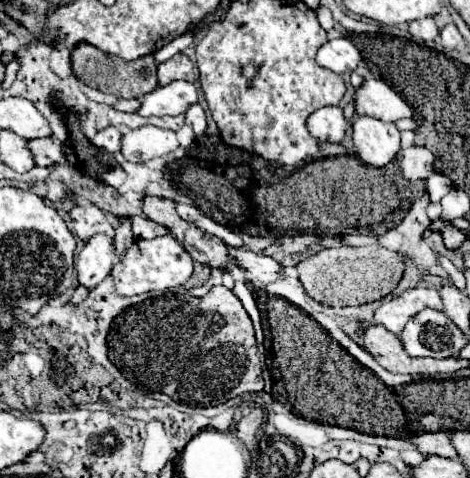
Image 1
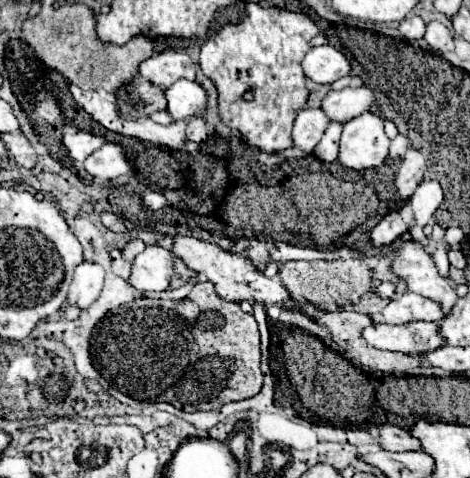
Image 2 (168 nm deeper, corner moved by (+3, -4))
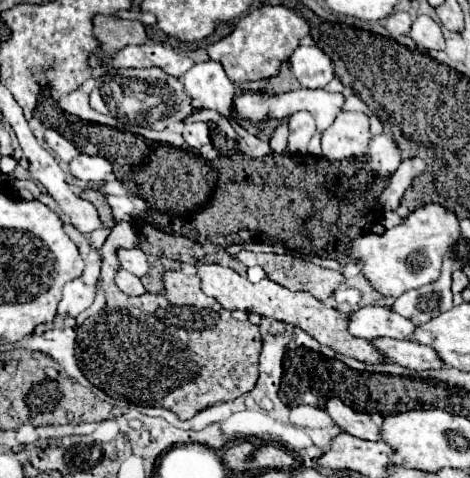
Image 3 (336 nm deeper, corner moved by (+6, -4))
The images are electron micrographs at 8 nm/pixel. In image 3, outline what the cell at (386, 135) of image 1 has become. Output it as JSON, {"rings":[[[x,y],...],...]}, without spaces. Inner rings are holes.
{"rings":[[[363,113],[337,115],[333,125],[321,135],[323,157],[329,161],[341,161],[347,157],[365,157],[369,133],[369,117]]]}

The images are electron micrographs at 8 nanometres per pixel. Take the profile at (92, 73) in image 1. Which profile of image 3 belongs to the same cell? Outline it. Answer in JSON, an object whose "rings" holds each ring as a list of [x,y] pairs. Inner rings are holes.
{"rings":[[[111,15],[93,17],[95,37],[101,41],[103,51],[115,53],[125,45],[141,45],[147,41],[145,25],[133,19],[121,19]]]}

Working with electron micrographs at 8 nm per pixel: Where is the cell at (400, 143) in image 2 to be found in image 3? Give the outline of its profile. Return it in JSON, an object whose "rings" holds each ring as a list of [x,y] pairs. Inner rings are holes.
{"rings":[[[375,135],[371,141],[369,141],[369,167],[375,171],[377,177],[385,179],[389,177],[401,163],[401,157],[399,157],[399,149],[397,145],[385,137],[385,135]]]}

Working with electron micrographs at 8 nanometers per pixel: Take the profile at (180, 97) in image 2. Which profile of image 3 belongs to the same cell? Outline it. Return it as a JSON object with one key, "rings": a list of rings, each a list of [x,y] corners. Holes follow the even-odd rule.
{"rings":[[[203,61],[193,65],[183,77],[185,93],[193,99],[193,107],[217,109],[223,117],[233,121],[231,99],[235,95],[235,85],[225,75],[225,69],[217,61]]]}

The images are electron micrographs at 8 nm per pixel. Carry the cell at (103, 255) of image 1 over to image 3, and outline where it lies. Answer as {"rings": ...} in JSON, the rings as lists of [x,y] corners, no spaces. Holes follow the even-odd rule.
{"rings":[[[81,279],[69,281],[63,287],[63,299],[59,301],[57,313],[61,317],[77,317],[79,313],[83,313],[93,303],[95,293],[97,293],[97,287],[85,285]]]}

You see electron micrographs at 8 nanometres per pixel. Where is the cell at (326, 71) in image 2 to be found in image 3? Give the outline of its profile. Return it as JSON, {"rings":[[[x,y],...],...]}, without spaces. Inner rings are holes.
{"rings":[[[297,47],[289,57],[291,71],[305,89],[321,89],[335,75],[331,59],[319,47]]]}

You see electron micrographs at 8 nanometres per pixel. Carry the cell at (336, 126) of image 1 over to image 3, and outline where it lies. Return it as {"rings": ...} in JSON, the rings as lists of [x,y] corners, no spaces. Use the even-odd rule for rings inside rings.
{"rings":[[[299,111],[287,121],[287,125],[289,125],[289,153],[303,155],[307,151],[311,137],[315,135],[313,115],[309,115],[309,111]]]}

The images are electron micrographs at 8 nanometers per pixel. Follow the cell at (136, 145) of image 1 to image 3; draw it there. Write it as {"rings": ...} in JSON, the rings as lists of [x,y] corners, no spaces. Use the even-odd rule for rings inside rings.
{"rings":[[[81,153],[73,161],[69,161],[69,169],[71,169],[73,177],[77,177],[81,181],[91,181],[91,183],[105,181],[113,173],[113,167],[105,157],[101,157],[101,155],[91,157],[87,153]]]}

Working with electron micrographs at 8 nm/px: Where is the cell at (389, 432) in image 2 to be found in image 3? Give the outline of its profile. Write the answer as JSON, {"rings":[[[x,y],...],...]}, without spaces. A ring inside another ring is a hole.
{"rings":[[[329,397],[325,401],[325,411],[327,415],[347,433],[351,433],[353,437],[359,439],[369,439],[369,441],[379,441],[379,425],[361,411],[355,411],[353,407],[349,407],[347,403],[343,403],[339,397]]]}

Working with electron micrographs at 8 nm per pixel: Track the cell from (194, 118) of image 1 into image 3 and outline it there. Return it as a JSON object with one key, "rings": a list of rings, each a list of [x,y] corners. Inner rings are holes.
{"rings":[[[201,121],[185,123],[183,137],[189,143],[189,147],[193,147],[193,149],[199,149],[199,147],[203,147],[203,145],[207,145],[211,141],[209,127],[207,127],[207,123],[201,123]]]}

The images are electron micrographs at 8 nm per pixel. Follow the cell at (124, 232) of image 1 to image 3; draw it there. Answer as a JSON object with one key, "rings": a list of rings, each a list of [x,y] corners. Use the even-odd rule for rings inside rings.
{"rings":[[[123,269],[117,273],[115,283],[117,283],[117,287],[119,287],[123,293],[127,293],[127,295],[143,295],[143,293],[145,293],[145,287],[141,285],[139,277],[135,277],[135,275],[131,275],[131,273],[123,271]]]}

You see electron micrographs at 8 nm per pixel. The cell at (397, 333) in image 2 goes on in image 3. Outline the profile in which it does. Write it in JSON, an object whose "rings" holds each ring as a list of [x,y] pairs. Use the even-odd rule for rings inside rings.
{"rings":[[[361,307],[349,315],[349,333],[363,339],[375,337],[393,337],[393,339],[409,339],[415,331],[415,325],[391,311],[389,307]]]}

